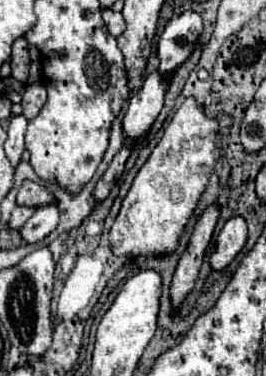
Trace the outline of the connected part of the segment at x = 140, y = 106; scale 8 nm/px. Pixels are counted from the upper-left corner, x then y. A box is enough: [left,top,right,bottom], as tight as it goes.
[123,71,169,141]

